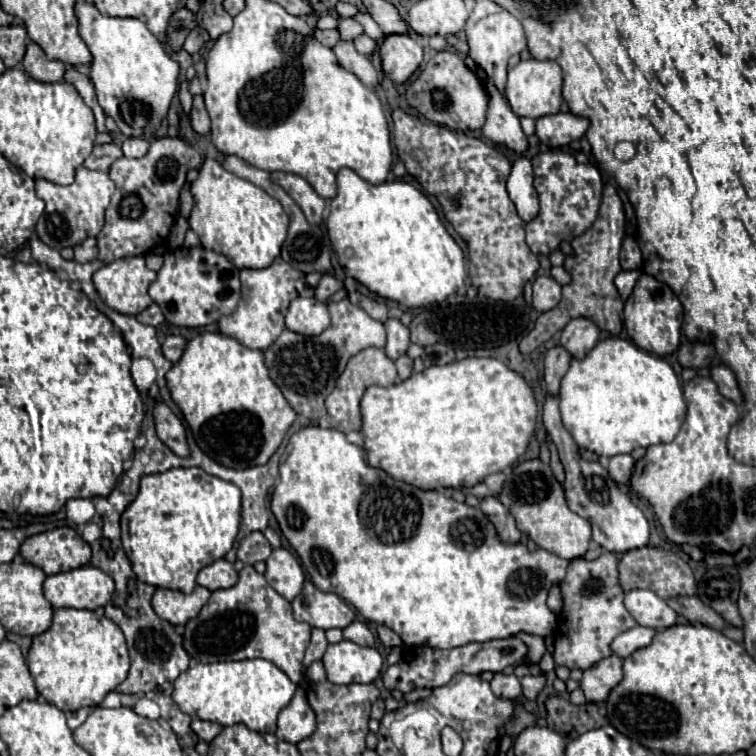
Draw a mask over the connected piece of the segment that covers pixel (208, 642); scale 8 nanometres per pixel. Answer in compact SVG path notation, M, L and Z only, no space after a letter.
M246 565L240 571L240 579L230 589L218 589L212 593L210 601L204 605L200 615L186 623L184 633L184 649L190 657L194 657L200 663L216 663L216 661L240 661L240 659L266 659L274 663L278 669L282 669L292 683L302 685L306 677L304 669L304 651L310 641L310 625L300 623L292 617L292 605L282 595L278 595L266 581L262 573L258 573L252 565Z

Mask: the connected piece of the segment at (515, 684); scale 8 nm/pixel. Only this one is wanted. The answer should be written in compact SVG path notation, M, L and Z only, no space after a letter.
M496 673L494 679L490 681L490 687L492 687L494 695L500 697L500 699L516 701L516 699L522 695L522 687L520 687L520 681L518 681L516 675L502 675L502 673Z

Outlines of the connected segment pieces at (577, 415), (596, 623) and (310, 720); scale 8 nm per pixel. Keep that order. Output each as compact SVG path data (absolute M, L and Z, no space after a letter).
M608 337L584 359L570 361L560 383L560 413L578 447L614 457L636 447L670 443L684 423L686 401L674 369L664 359L638 349L632 341Z
M602 553L598 559L574 559L568 565L566 577L560 583L564 609L560 613L562 623L558 625L556 633L556 651L554 661L556 665L566 665L568 669L588 669L596 661L602 661L604 657L612 655L610 643L612 639L626 631L636 627L634 617L626 611L622 597L624 589L620 589L620 575L618 575L618 557L614 553Z
M298 687L290 705L278 715L278 731L276 737L288 743L300 743L304 737L312 735L316 729L316 715L304 697L304 689Z

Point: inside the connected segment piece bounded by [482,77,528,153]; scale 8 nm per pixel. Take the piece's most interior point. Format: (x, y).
(503, 127)

